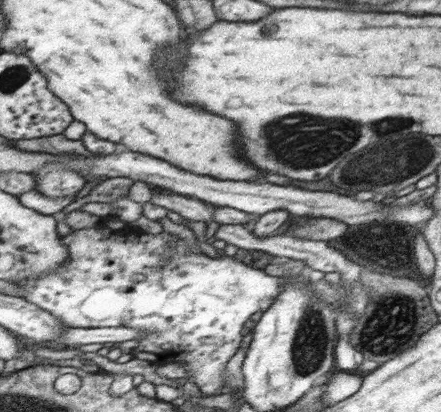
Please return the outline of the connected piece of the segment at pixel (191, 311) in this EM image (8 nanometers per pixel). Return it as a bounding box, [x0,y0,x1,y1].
[17,224,285,395]

